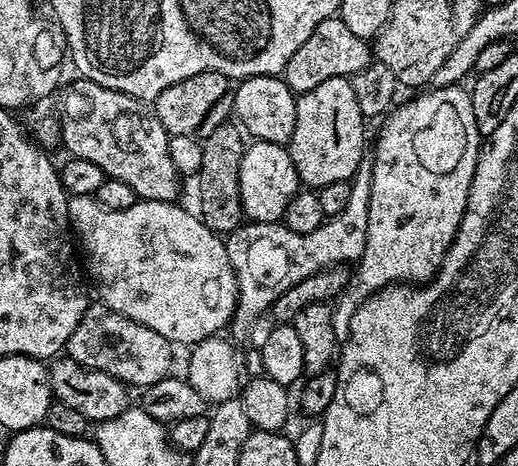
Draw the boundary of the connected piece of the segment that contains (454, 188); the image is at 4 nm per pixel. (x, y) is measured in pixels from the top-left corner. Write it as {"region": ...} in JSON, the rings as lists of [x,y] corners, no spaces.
{"region":[[[462,86],[431,87],[429,90],[419,91],[415,96],[418,97],[407,104],[399,103],[381,121],[383,124],[378,132],[378,141],[375,144],[373,141],[372,144],[374,160],[370,164],[372,186],[368,198],[368,238],[362,259],[357,261],[349,289],[336,300],[334,329],[339,342],[345,341],[350,334],[350,319],[356,302],[361,302],[370,293],[389,288],[392,284],[433,280],[466,213],[468,194],[480,151],[476,114],[472,114],[469,91],[465,87],[462,89]]]}

